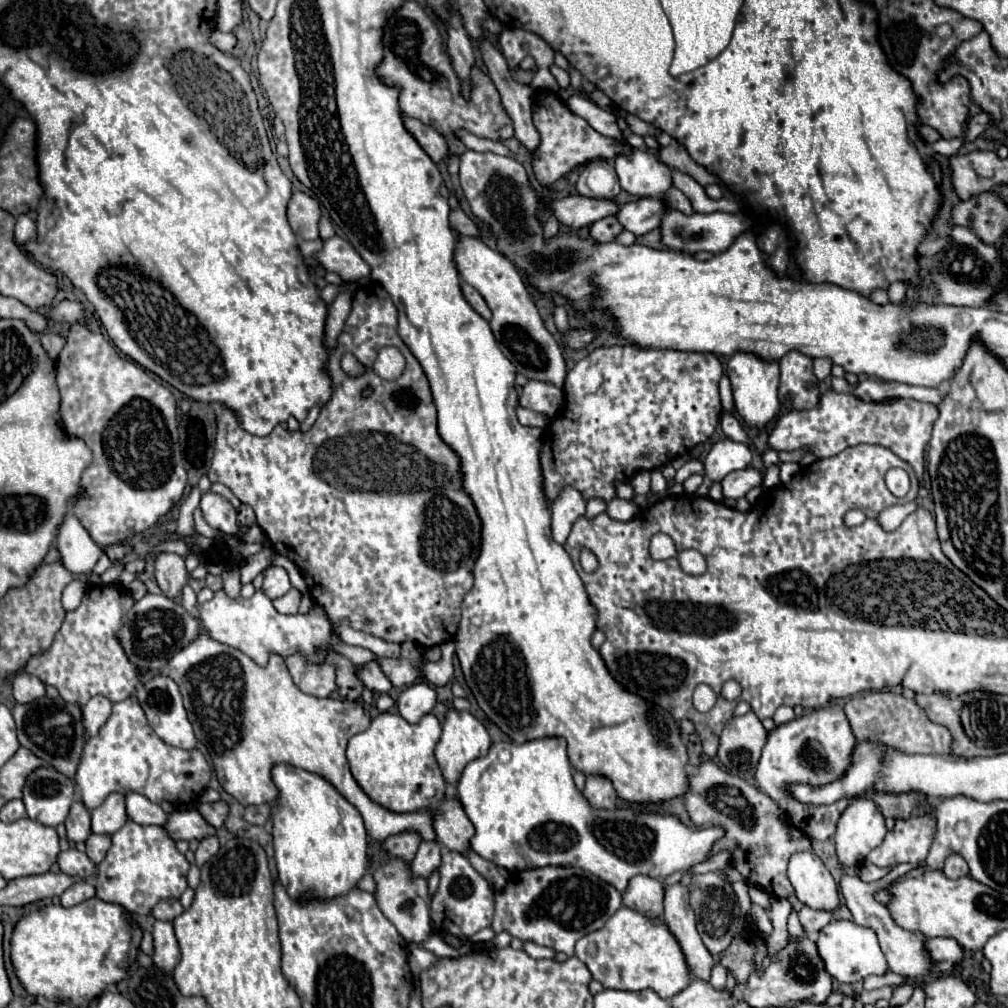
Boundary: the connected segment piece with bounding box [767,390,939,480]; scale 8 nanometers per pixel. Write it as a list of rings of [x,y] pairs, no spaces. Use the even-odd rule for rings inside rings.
[[[827,390],[821,394],[819,402],[815,408],[811,410],[789,410],[785,414],[781,414],[773,426],[773,430],[769,432],[769,446],[777,452],[785,450],[785,452],[793,452],[799,448],[811,448],[815,452],[817,458],[827,458],[827,456],[835,456],[841,450],[845,450],[847,446],[857,446],[861,442],[865,444],[879,444],[889,448],[891,452],[895,452],[901,460],[909,462],[917,474],[919,480],[923,480],[923,454],[925,448],[931,440],[931,430],[933,430],[933,422],[939,416],[937,406],[931,404],[923,404],[911,398],[895,398],[895,400],[887,400],[887,402],[865,402],[857,396],[853,396],[851,392],[835,392],[835,390]]]

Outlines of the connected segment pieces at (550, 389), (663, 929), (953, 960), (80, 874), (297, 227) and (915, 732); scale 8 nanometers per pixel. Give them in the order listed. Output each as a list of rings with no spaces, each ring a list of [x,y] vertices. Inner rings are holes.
[[[529,380],[527,386],[523,386],[519,404],[523,408],[529,408],[533,412],[541,412],[541,414],[547,414],[553,418],[561,410],[563,390],[553,384],[547,384],[547,382]]]
[[[621,906],[603,928],[583,936],[575,946],[575,956],[589,968],[591,976],[599,980],[603,988],[629,992],[653,988],[661,998],[671,998],[687,988],[691,980],[685,954],[663,918],[647,916],[625,906]],[[659,946],[661,960],[649,960],[651,952]]]
[[[931,938],[927,948],[935,962],[935,972],[953,972],[953,968],[963,960],[963,948],[953,938]]]
[[[77,848],[63,850],[57,858],[57,864],[63,874],[69,874],[75,878],[89,878],[95,872],[95,864],[87,858],[85,852],[81,852]]]
[[[295,192],[287,204],[287,218],[293,232],[303,240],[317,240],[319,238],[319,218],[321,208],[315,198],[305,192]]]
[[[867,692],[853,696],[845,704],[845,714],[849,718],[851,730],[857,740],[875,740],[883,744],[893,744],[895,748],[907,754],[949,754],[951,752],[951,734],[947,728],[933,724],[925,712],[899,694],[891,692]]]

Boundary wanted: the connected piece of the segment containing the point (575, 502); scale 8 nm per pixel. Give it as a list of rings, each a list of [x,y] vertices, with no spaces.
[[[563,486],[559,492],[559,498],[555,498],[553,506],[553,516],[551,516],[551,528],[553,528],[553,538],[559,544],[565,544],[573,522],[585,514],[585,500],[579,494],[579,490],[571,486]]]

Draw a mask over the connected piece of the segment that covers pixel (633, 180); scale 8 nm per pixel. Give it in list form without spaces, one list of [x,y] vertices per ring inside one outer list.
[[[633,148],[631,154],[619,154],[615,158],[615,172],[621,188],[633,196],[661,198],[671,182],[671,168],[659,162],[651,150]]]

